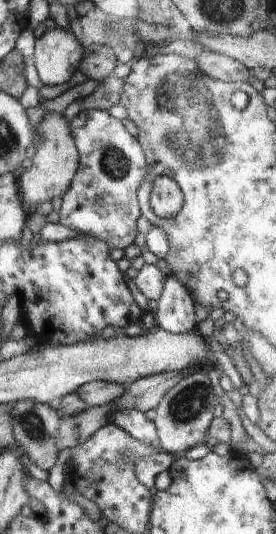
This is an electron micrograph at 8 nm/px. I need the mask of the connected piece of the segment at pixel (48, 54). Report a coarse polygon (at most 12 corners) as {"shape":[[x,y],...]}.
{"shape":[[53,27],[34,43],[44,86],[71,82],[84,47]]}

